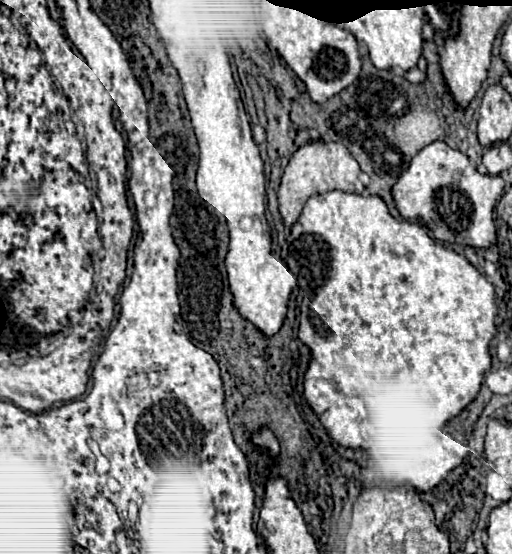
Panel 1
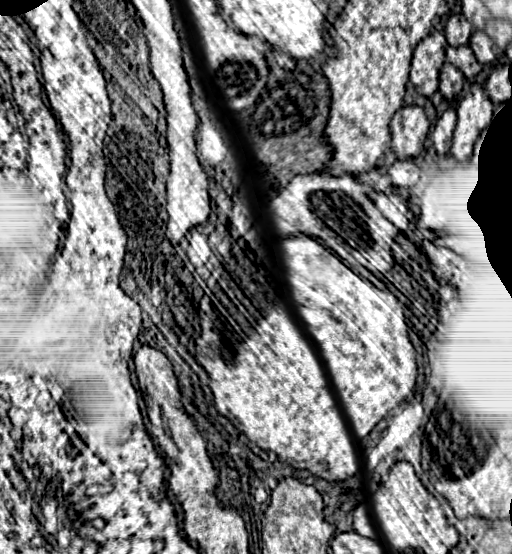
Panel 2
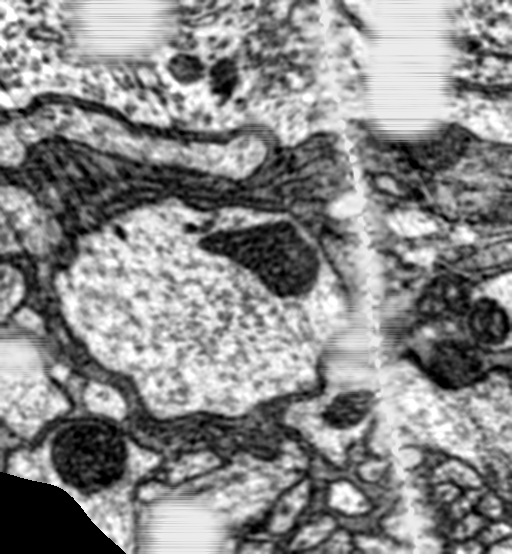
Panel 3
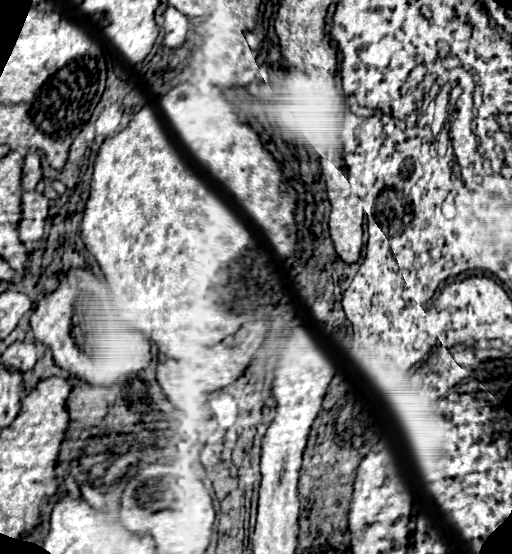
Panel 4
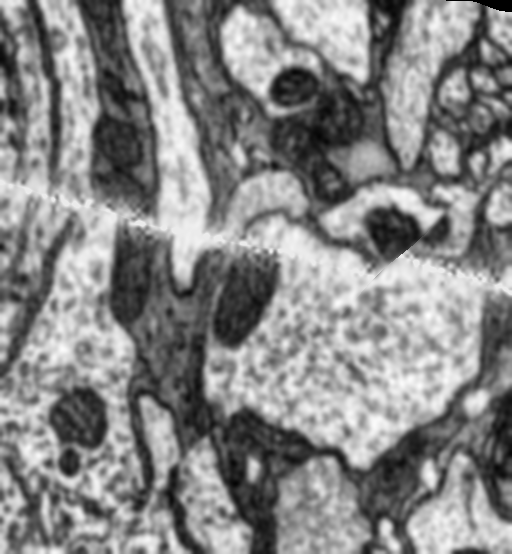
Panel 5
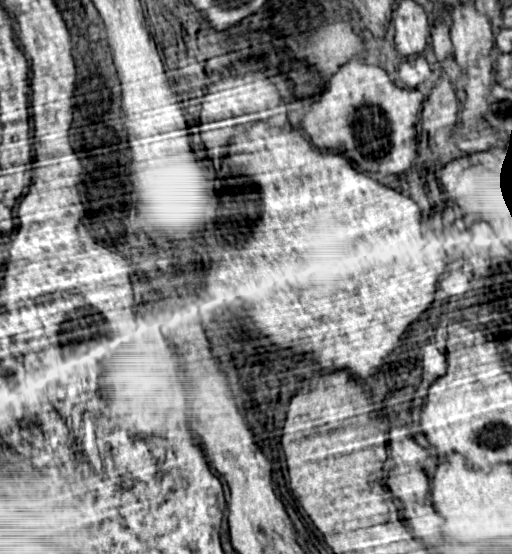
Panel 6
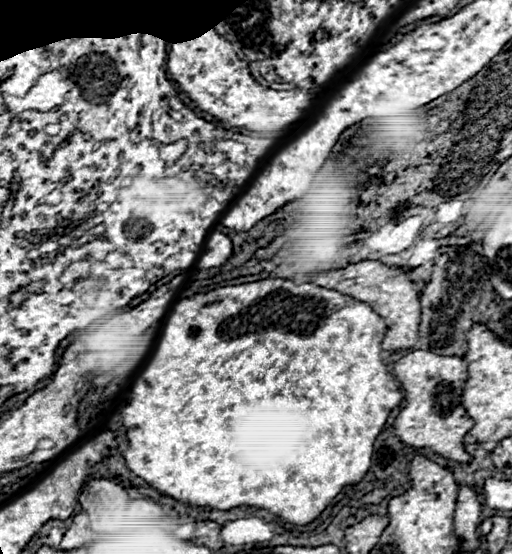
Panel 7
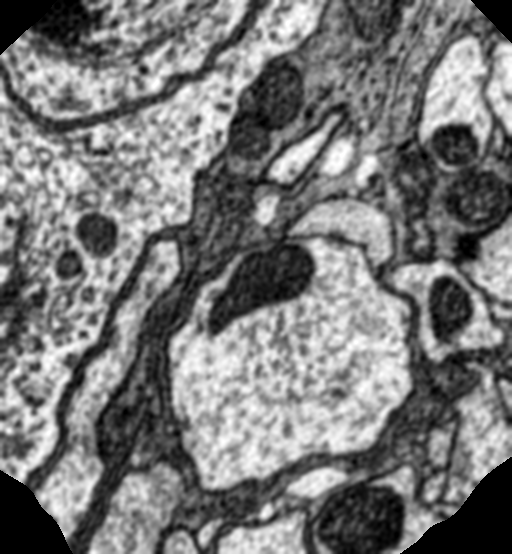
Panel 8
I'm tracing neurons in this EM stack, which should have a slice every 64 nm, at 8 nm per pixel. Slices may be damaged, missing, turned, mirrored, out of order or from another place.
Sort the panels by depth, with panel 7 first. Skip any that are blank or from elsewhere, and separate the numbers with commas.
7, 3, 8, 2, 4, 5, 6, 1

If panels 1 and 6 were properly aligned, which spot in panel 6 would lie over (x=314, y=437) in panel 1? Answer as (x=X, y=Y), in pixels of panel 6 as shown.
(x=245, y=330)

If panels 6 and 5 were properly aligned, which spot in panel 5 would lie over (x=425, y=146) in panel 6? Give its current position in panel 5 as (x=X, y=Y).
(x=486, y=240)

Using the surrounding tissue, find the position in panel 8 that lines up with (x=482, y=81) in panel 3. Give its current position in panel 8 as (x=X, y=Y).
(x=236, y=17)

